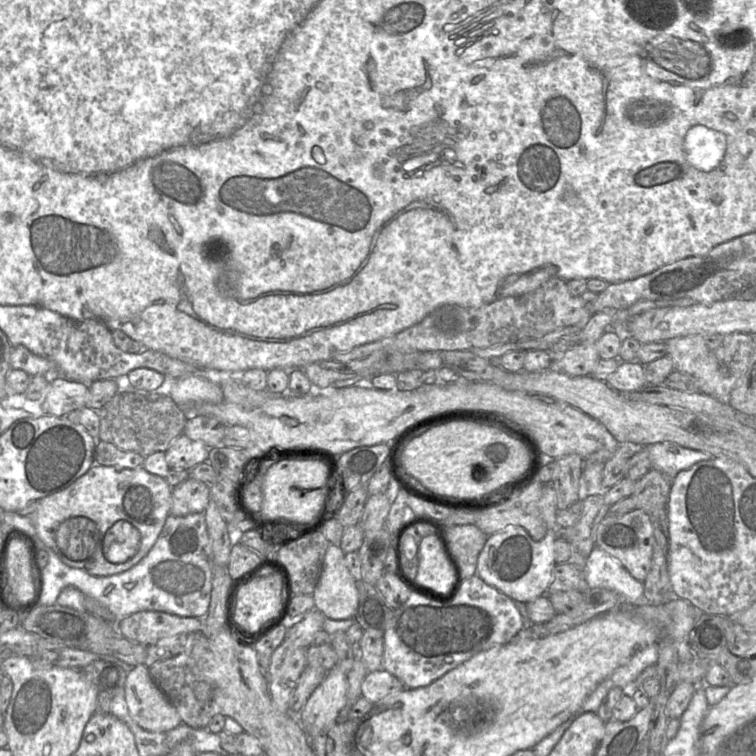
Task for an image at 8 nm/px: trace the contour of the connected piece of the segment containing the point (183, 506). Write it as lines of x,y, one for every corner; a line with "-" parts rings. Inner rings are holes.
189,478
172,487
170,515
186,516
203,513
210,502
210,485

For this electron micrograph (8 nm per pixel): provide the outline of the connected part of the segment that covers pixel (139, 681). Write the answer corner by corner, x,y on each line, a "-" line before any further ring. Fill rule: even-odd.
144,664
129,670
124,698
133,721
146,731
166,733
182,723
177,710
155,684

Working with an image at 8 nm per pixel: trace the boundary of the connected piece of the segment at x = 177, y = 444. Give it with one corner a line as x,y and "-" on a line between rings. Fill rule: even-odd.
183,433
165,451
170,468
190,470
207,461
209,448
201,441
195,441

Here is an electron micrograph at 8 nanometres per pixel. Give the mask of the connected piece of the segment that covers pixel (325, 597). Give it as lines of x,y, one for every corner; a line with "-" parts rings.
330,544
327,548
312,596
315,609
325,618
354,618
358,609
357,581
348,570
345,553
339,545

